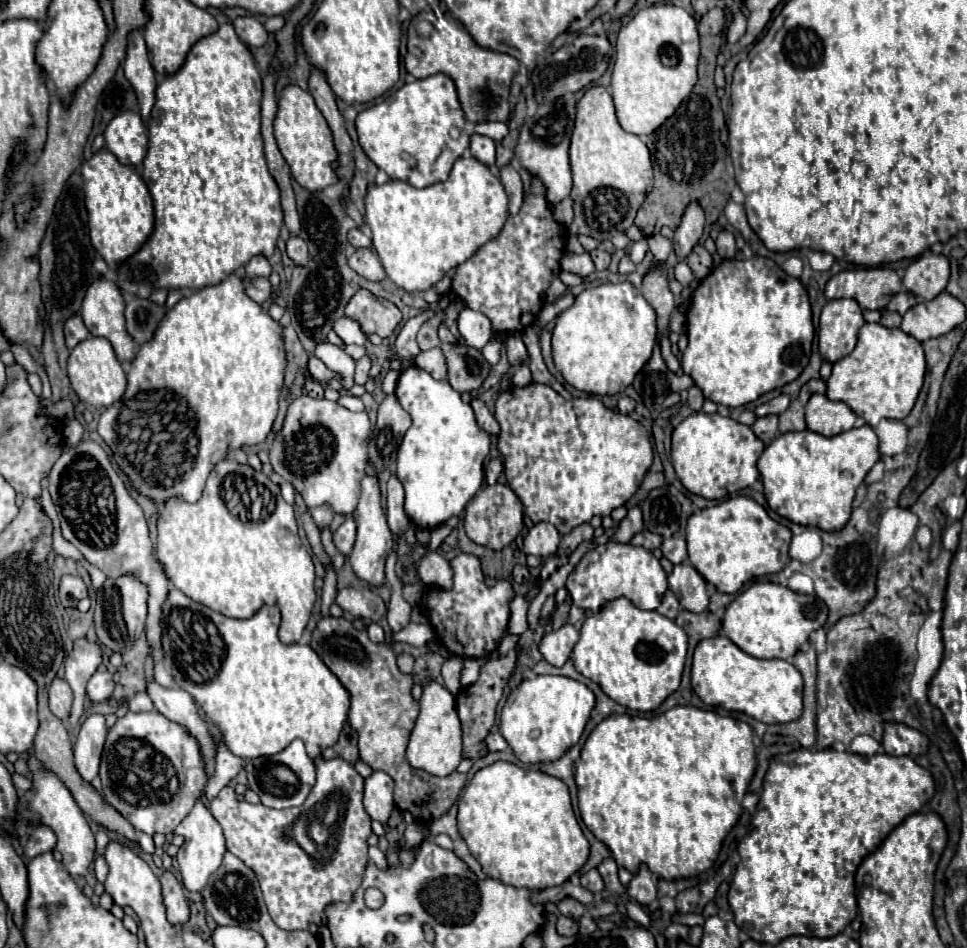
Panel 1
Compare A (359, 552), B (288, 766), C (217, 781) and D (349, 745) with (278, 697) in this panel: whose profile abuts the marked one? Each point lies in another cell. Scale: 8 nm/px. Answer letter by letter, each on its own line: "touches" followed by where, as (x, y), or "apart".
A: apart
B: touches (282, 750)
C: touches (226, 746)
D: touches (335, 740)

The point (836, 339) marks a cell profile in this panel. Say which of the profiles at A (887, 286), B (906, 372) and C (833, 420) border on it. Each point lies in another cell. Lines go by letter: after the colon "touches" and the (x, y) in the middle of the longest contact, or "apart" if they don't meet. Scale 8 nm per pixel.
A: touches (848, 298)
B: touches (853, 348)
C: apart

